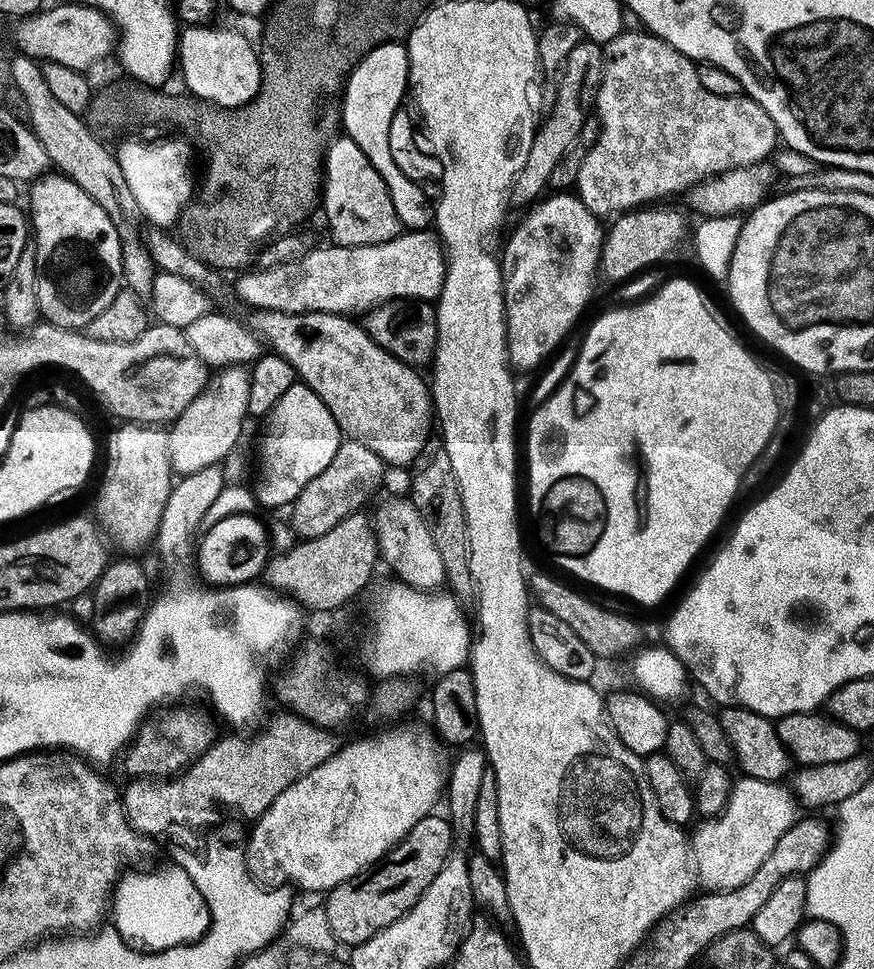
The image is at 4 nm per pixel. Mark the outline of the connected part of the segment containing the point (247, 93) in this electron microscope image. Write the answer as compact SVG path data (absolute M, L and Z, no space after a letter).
M188 26L178 36L178 72L184 75L184 84L197 100L216 104L219 108L237 108L250 102L260 89L260 61L257 49L240 32L232 28Z

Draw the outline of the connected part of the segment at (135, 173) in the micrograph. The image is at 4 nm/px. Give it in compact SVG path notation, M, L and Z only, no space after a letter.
M179 139L152 140L149 144L128 140L121 148L115 149L116 161L122 166L122 174L126 174L126 186L130 186L134 202L138 202L141 217L161 230L171 229L171 224L173 227L179 221L184 207L192 201L194 195L193 149L187 139Z

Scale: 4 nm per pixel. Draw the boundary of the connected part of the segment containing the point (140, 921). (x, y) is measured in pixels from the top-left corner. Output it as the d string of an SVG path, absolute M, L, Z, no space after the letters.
M170 863L154 872L125 871L117 880L110 900L110 920L114 929L126 946L135 952L158 953L164 949L177 948L178 945L192 944L208 932L211 924L209 906L202 898L201 891L179 865Z

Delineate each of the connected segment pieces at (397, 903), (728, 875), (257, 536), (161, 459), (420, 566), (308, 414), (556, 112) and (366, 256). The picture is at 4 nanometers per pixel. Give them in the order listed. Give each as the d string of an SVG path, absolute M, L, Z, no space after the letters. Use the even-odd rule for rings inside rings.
M433 814L428 817L423 830L411 832L381 860L327 892L322 907L337 942L355 946L374 938L374 934L386 930L386 926L398 922L398 918L406 915L416 905L418 898L422 898L426 886L438 878L438 870L442 870L448 857L453 855L452 843L452 825L447 815Z
M741 775L732 785L732 793L719 816L701 819L695 825L696 833L690 836L690 855L694 861L694 871L699 883L708 890L734 889L750 879L758 866L762 865L782 834L790 830L798 819L798 800L783 783L762 782L758 778Z
M234 514L203 529L194 548L194 560L200 563L199 571L209 585L247 584L263 573L270 559L268 528L258 517L256 514Z
M124 422L117 432L108 436L108 465L104 468L104 481L100 484L100 493L96 496L95 519L106 529L106 536L113 545L121 548L121 553L136 554L139 548L153 543L160 530L162 510L166 510L166 502L172 493L174 473L170 462L170 446L168 433L163 427Z
M396 496L393 500L384 500L380 509L374 515L374 527L376 529L376 541L380 543L380 560L388 563L396 571L395 579L408 584L418 591L434 592L445 587L447 581L446 567L442 564L442 557L438 552L438 546L434 544L430 528L419 510L412 504L411 499Z
M303 382L290 386L290 390L278 398L266 423L260 440L260 477L254 483L256 502L261 509L291 505L300 491L330 465L342 441L334 415L322 398Z
M581 42L574 46L569 56L564 60L559 73L560 85L556 88L556 105L548 117L543 117L537 127L536 137L530 150L530 158L526 158L526 166L518 174L512 187L511 203L531 205L541 199L548 188L550 174L554 174L554 166L562 162L562 156L582 134L583 123L590 115L589 109L584 109L584 96L588 102L595 101L596 90L600 86L600 75L604 73L604 54L599 43Z
M404 230L390 242L370 246L342 246L332 244L328 248L313 247L312 250L288 265L273 269L248 270L236 284L236 292L249 305L249 309L264 308L282 312L334 312L343 314L363 314L386 304L390 300L431 301L434 290L444 283L446 252L432 230Z

